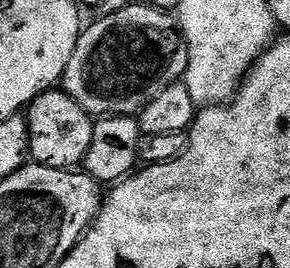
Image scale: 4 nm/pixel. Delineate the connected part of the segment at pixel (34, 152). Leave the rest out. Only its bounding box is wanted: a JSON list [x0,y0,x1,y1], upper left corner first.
[27,89,94,171]

